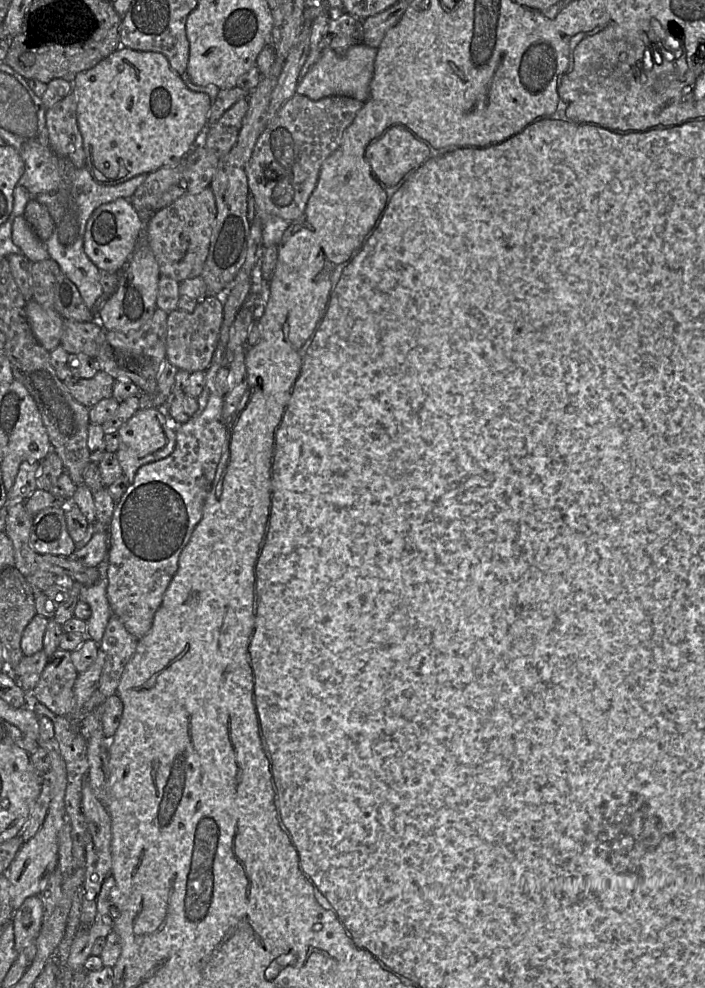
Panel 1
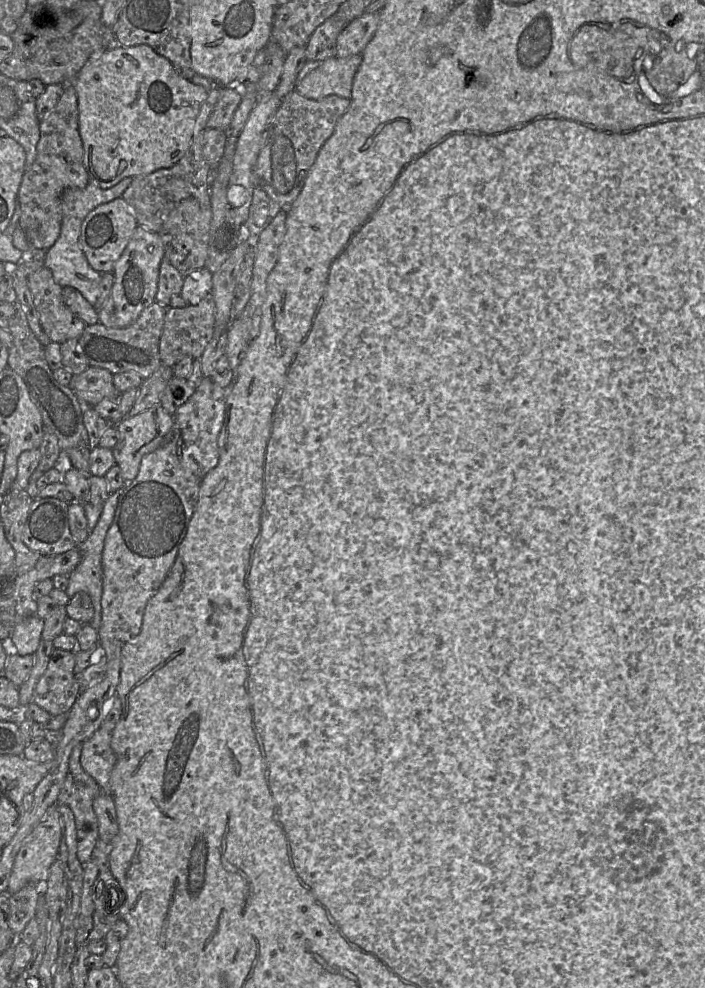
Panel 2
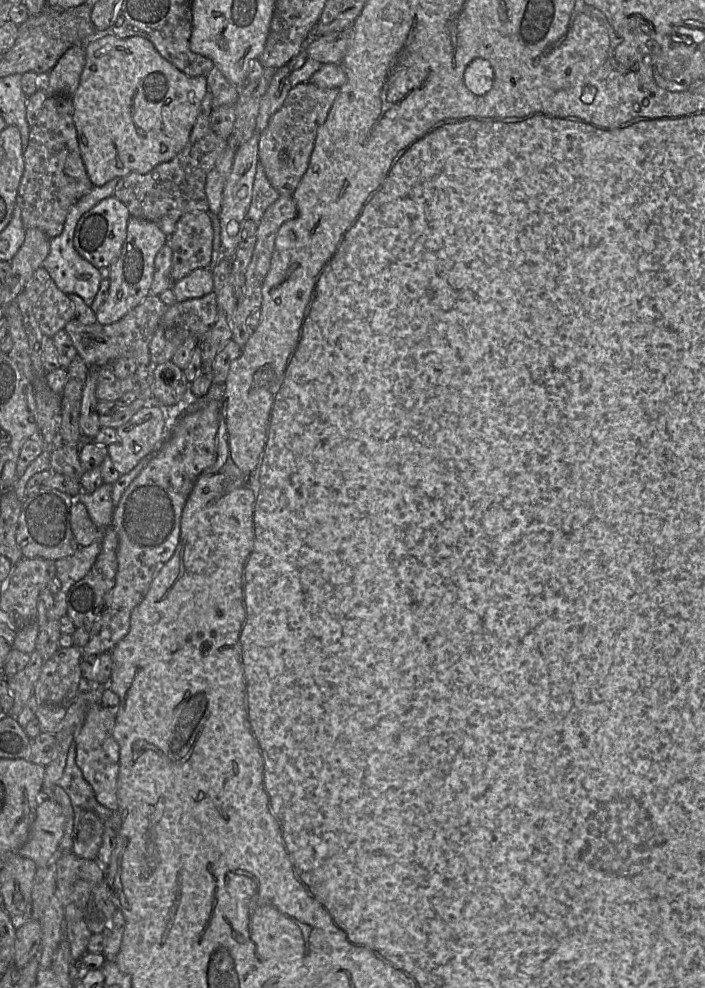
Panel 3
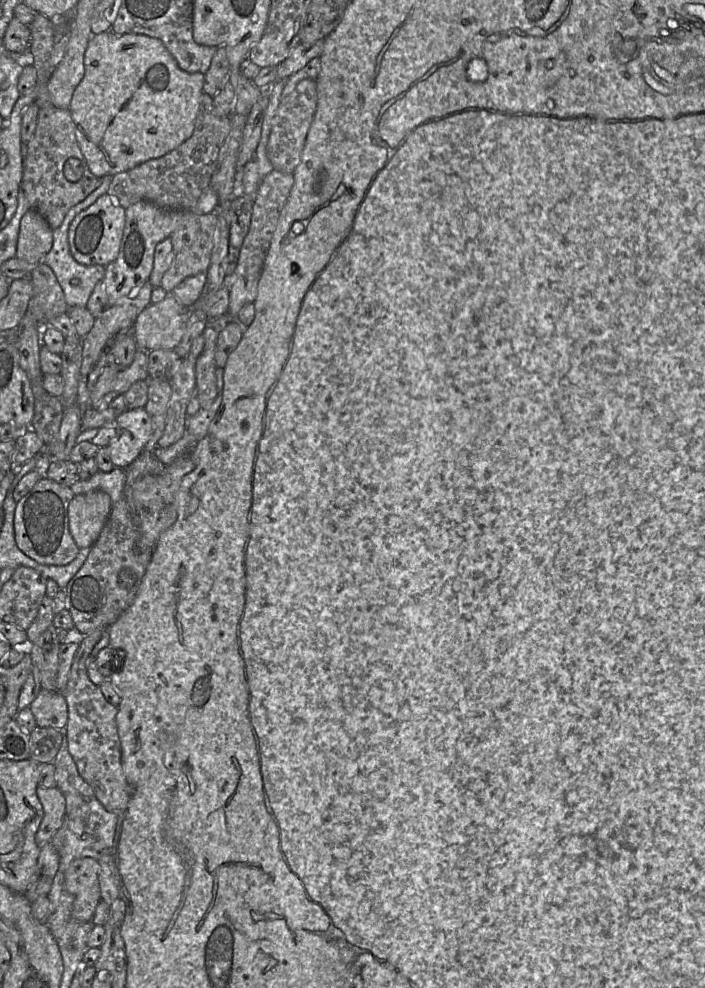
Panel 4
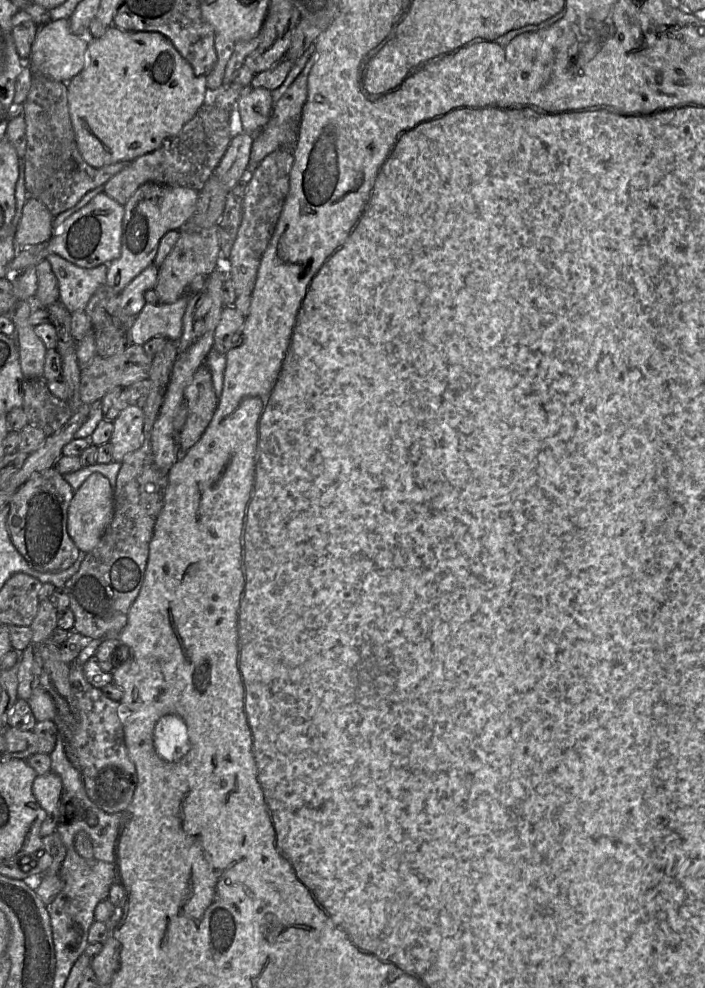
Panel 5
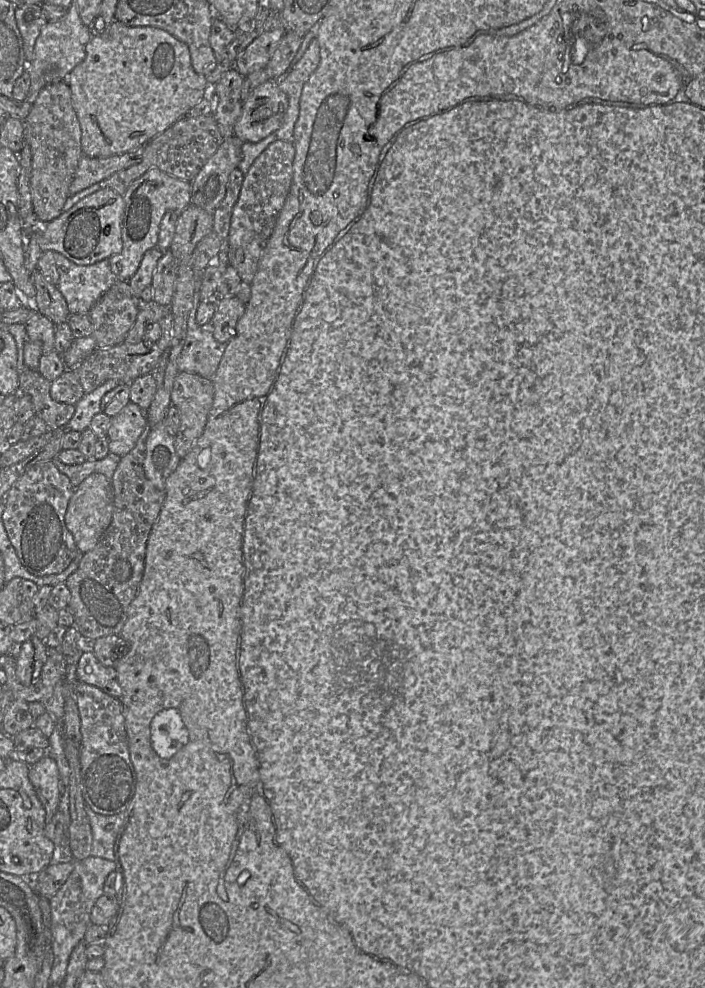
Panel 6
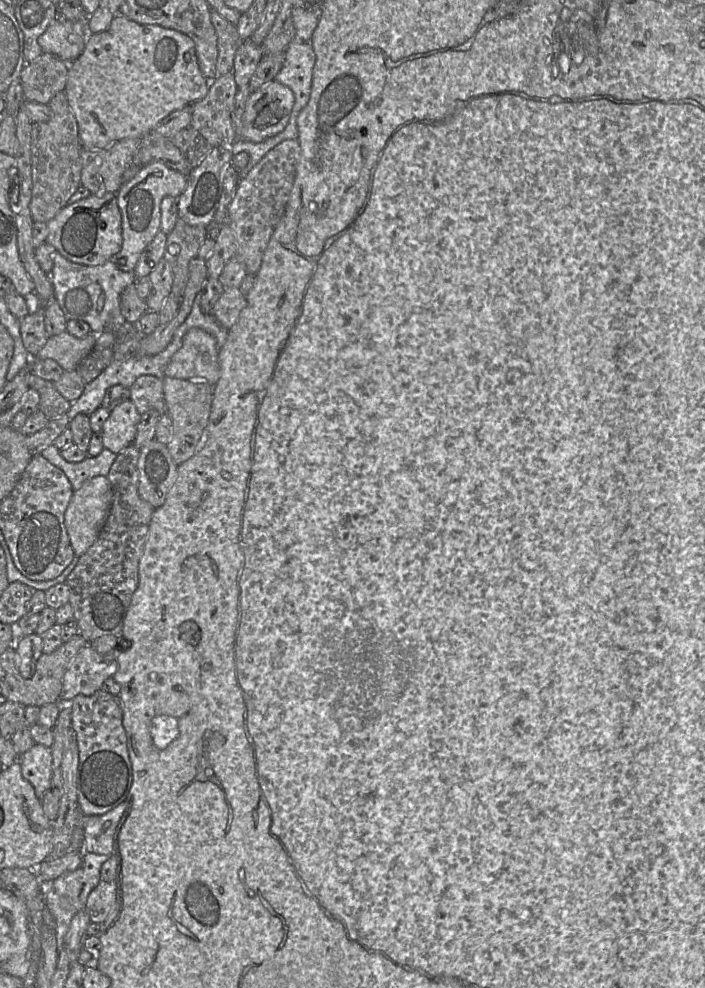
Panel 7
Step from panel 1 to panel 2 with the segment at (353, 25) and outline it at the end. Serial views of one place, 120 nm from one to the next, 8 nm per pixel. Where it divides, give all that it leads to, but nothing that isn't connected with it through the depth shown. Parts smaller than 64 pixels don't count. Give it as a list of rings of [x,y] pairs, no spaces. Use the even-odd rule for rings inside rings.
[[[332,15],[319,25],[309,36],[305,45],[305,58],[308,61],[323,61],[336,56],[336,40],[349,22]]]

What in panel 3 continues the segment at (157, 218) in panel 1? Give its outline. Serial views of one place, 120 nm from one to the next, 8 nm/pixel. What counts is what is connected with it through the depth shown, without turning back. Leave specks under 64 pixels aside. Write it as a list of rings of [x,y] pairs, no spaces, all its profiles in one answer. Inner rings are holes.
[[[205,211],[184,214],[166,243],[172,249],[171,277],[177,282],[195,269],[208,268],[212,257],[213,228]]]

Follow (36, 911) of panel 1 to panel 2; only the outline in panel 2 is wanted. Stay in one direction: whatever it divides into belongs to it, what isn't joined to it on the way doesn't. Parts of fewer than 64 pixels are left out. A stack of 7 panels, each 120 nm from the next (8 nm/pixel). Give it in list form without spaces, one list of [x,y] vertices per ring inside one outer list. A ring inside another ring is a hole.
[[[28,884],[16,893],[9,894],[9,927],[19,936],[36,915],[39,894],[35,884]]]

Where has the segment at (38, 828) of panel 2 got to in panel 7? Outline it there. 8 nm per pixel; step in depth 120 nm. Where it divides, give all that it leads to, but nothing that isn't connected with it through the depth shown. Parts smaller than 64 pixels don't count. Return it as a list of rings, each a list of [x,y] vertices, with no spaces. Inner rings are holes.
[[[35,743],[27,752],[18,756],[23,777],[34,787],[41,800],[49,789],[53,773],[51,749]]]

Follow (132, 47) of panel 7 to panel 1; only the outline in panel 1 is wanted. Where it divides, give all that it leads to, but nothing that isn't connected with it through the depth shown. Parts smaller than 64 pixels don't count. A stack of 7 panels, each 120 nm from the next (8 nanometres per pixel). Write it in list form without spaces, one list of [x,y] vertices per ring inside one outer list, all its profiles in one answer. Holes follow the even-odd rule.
[[[120,45],[91,69],[79,72],[72,81],[72,87],[77,98],[77,123],[83,139],[86,168],[92,178],[101,185],[118,185],[139,174],[149,174],[162,167],[177,166],[193,149],[199,134],[206,130],[207,117],[211,108],[210,97],[206,93],[190,90],[181,76],[171,68],[168,59],[158,52],[138,51]]]

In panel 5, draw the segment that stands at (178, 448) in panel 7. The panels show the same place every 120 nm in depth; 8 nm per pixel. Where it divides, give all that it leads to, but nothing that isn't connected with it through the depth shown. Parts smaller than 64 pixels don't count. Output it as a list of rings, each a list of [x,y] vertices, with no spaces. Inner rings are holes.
[[[206,364],[197,369],[191,383],[185,388],[184,401],[188,407],[188,416],[179,432],[181,452],[187,452],[199,441],[217,408],[218,399]]]

